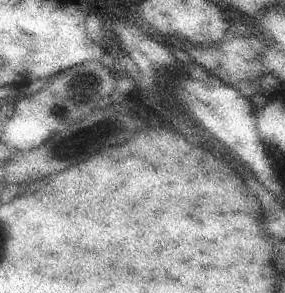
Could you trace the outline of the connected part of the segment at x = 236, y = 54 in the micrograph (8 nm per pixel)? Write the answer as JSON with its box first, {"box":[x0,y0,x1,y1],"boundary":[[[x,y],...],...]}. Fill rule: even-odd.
{"box":[187,36,267,99],"boundary":[[[243,36],[229,38],[218,44],[194,45],[194,48],[189,48],[187,53],[191,60],[206,68],[223,82],[237,87],[248,99],[259,94],[259,80],[261,80],[261,75],[267,72],[267,68],[262,63],[261,57],[253,47],[249,46],[249,42]]]}

